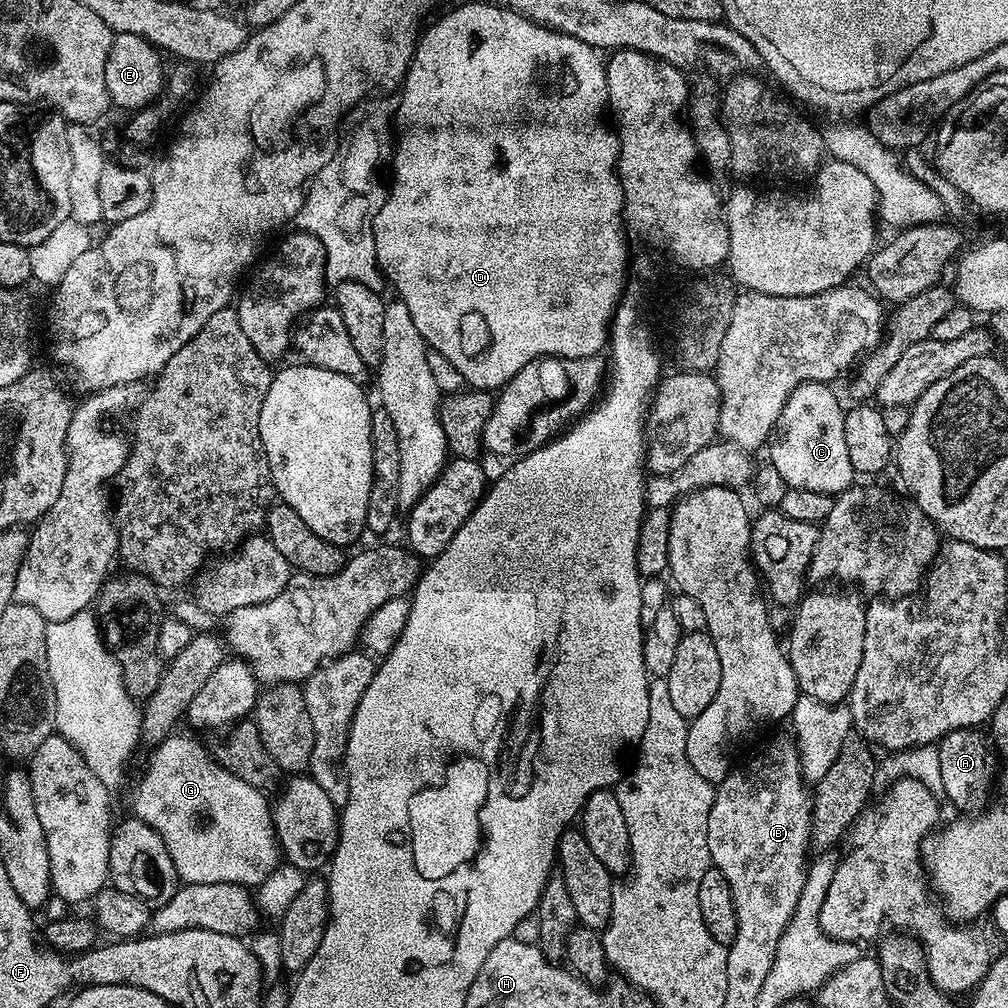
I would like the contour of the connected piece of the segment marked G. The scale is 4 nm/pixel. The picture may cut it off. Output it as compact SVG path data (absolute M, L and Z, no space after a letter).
M173 734L160 741L151 749L152 757L148 760L148 769L144 772L144 777L140 780L140 785L136 788L136 797L132 800L132 808L135 819L146 822L146 826L150 826L162 838L162 842L166 842L166 850L170 854L170 858L174 862L174 870L177 877L184 884L213 884L214 882L230 882L231 884L243 884L245 886L259 886L273 871L277 865L281 863L282 853L280 850L280 842L276 839L276 822L274 819L274 808L267 800L265 793L261 789L247 785L242 779L235 777L230 770L226 770L216 760L215 755L207 747L203 748L196 740L191 740L188 736L180 736L181 734Z

